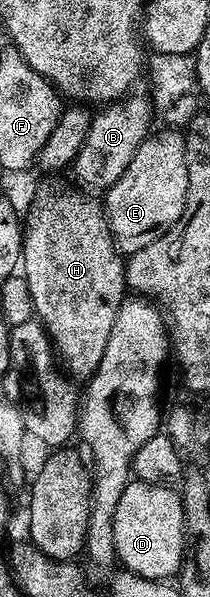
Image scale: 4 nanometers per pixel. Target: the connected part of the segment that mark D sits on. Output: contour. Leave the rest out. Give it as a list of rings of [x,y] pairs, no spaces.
[[[129,480],[114,511],[114,547],[116,561],[125,570],[152,581],[175,578],[184,558],[184,508],[179,492],[171,485]]]

